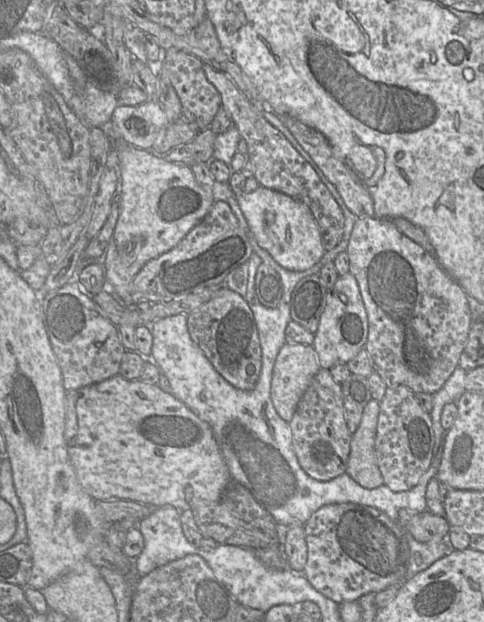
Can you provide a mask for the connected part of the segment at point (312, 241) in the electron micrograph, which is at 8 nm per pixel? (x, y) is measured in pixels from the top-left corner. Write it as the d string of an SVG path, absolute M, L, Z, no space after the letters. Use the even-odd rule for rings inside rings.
M260 185L253 192L245 193L236 199L249 231L259 246L283 268L290 271L304 271L315 265L324 255L319 227L306 204L287 194Z

